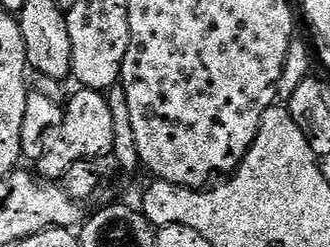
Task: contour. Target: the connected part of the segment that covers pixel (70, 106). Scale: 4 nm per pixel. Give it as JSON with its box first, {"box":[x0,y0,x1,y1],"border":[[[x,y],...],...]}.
{"box":[36,88,113,180],"border":[[[85,88],[75,91],[64,103],[60,136],[52,140],[52,148],[48,148],[48,152],[36,163],[36,173],[43,180],[65,179],[72,164],[98,160],[101,154],[109,155],[113,148],[112,115],[105,93]]]}

